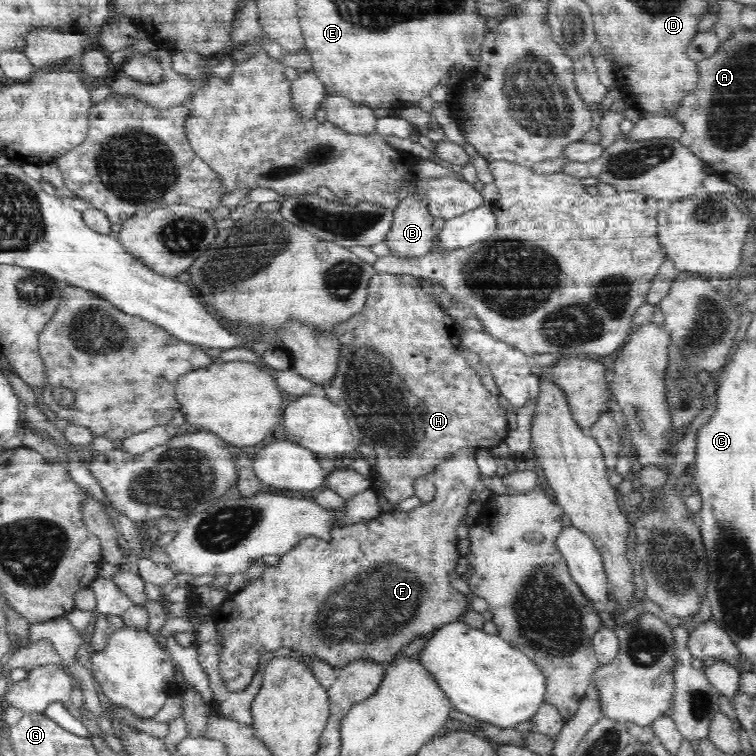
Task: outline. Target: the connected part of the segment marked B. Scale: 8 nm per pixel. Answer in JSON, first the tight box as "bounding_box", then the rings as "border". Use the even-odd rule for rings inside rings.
{"bounding_box":[384,194,436,258],"border":[[[419,194],[408,195],[398,202],[393,215],[394,222],[384,239],[390,254],[396,258],[428,254],[436,232],[434,216],[429,213],[427,202]]]}

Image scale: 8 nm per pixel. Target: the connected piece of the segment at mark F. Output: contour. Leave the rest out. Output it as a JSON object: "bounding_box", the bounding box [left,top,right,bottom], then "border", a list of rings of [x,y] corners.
{"bounding_box":[210,448,480,691],"border":[[[461,448],[446,457],[440,465],[435,467],[430,478],[435,483],[436,498],[430,504],[421,505],[409,512],[396,512],[395,515],[377,516],[374,520],[354,524],[335,524],[331,530],[329,538],[324,540],[316,536],[307,536],[303,538],[296,546],[285,553],[276,566],[265,567],[260,578],[248,581],[242,589],[234,593],[227,593],[224,602],[217,608],[210,611],[213,621],[217,624],[218,634],[221,634],[223,644],[219,654],[219,669],[223,678],[225,687],[230,691],[239,691],[245,689],[252,676],[258,668],[258,660],[278,648],[289,648],[293,654],[308,655],[308,658],[324,660],[334,667],[337,671],[344,668],[346,664],[354,660],[375,660],[375,662],[388,662],[400,651],[402,646],[406,646],[415,638],[422,637],[427,633],[433,633],[438,627],[454,622],[464,617],[470,608],[470,596],[460,597],[452,588],[451,579],[448,573],[455,571],[458,560],[461,556],[456,551],[456,544],[459,540],[456,534],[456,527],[464,522],[464,516],[468,513],[466,508],[471,503],[470,494],[480,486],[480,473],[477,467],[473,449]]]}

